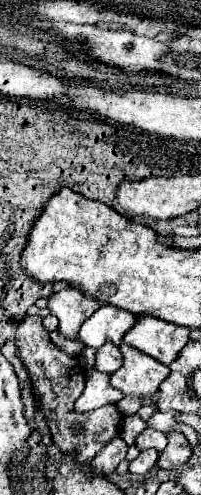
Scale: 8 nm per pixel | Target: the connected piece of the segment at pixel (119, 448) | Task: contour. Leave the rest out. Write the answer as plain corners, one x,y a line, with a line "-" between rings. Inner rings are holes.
114,437
110,441
110,445
106,445
98,455
96,459
92,461
92,469
94,469
94,475
102,475
102,477
108,477
116,471
118,463
126,459
126,449
128,445
120,439
120,437

